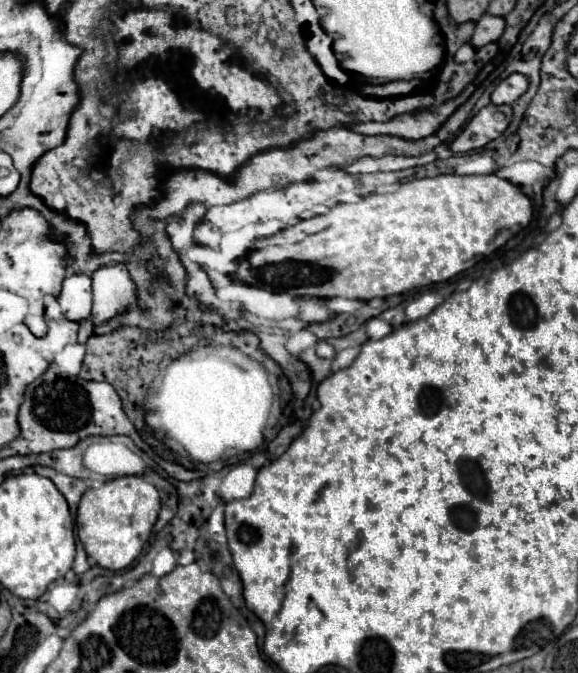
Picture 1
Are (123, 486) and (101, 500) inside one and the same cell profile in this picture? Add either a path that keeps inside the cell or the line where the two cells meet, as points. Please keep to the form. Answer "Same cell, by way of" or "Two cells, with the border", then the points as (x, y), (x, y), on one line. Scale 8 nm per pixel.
Same cell, by way of (116, 496)

